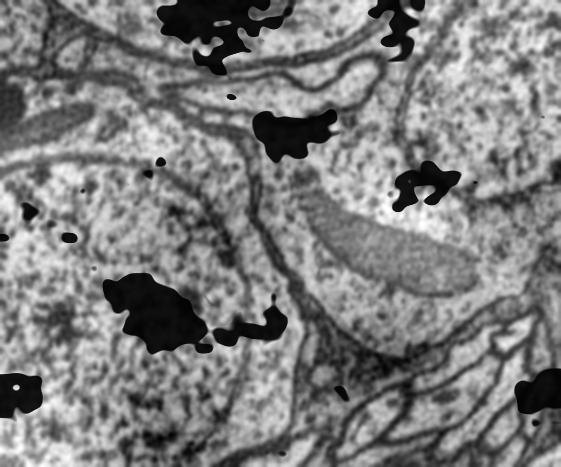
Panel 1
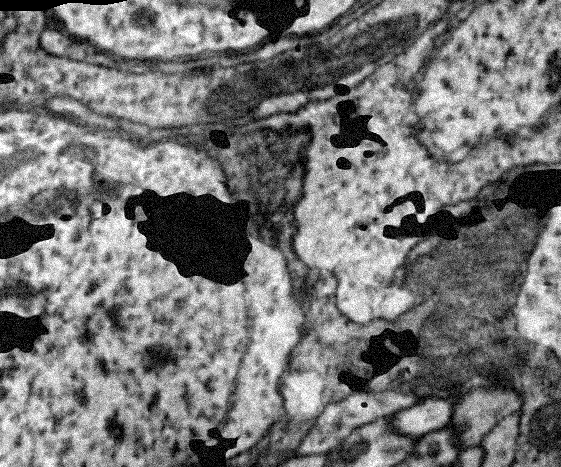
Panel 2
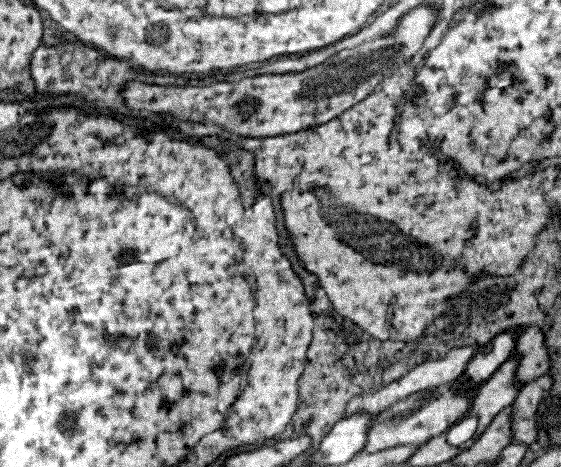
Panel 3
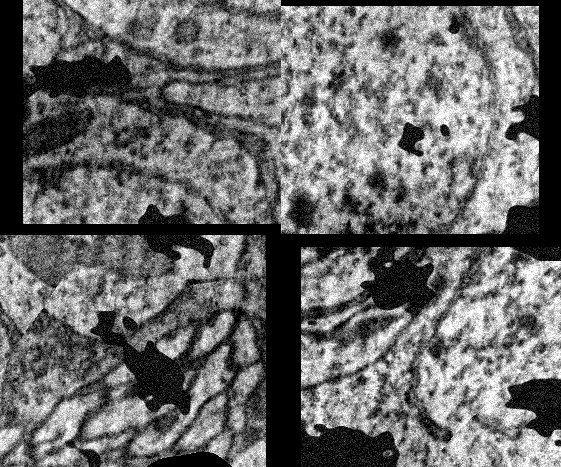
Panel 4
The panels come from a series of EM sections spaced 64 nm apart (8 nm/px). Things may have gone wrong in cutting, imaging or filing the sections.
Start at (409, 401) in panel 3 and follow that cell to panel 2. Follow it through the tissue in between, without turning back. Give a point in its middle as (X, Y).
(362, 454)

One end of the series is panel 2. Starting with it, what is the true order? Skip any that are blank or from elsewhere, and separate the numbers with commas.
2, 3, 4, 1

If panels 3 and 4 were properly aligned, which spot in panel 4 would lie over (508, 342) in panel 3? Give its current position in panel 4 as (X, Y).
(209, 336)

